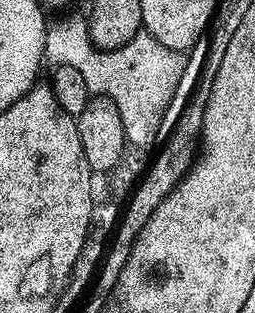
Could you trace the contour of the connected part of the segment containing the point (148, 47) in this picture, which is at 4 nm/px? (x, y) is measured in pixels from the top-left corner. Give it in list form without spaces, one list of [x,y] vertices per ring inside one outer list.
[[[71,20],[68,24],[52,23],[45,38],[45,56],[52,65],[73,66],[73,70],[85,78],[92,97],[106,98],[114,102],[125,126],[128,145],[139,152],[150,153],[156,147],[155,139],[163,128],[163,119],[179,92],[183,80],[184,53],[161,46],[145,30],[132,38],[130,44],[121,49],[123,60],[99,60],[101,52],[91,42],[88,21]]]

